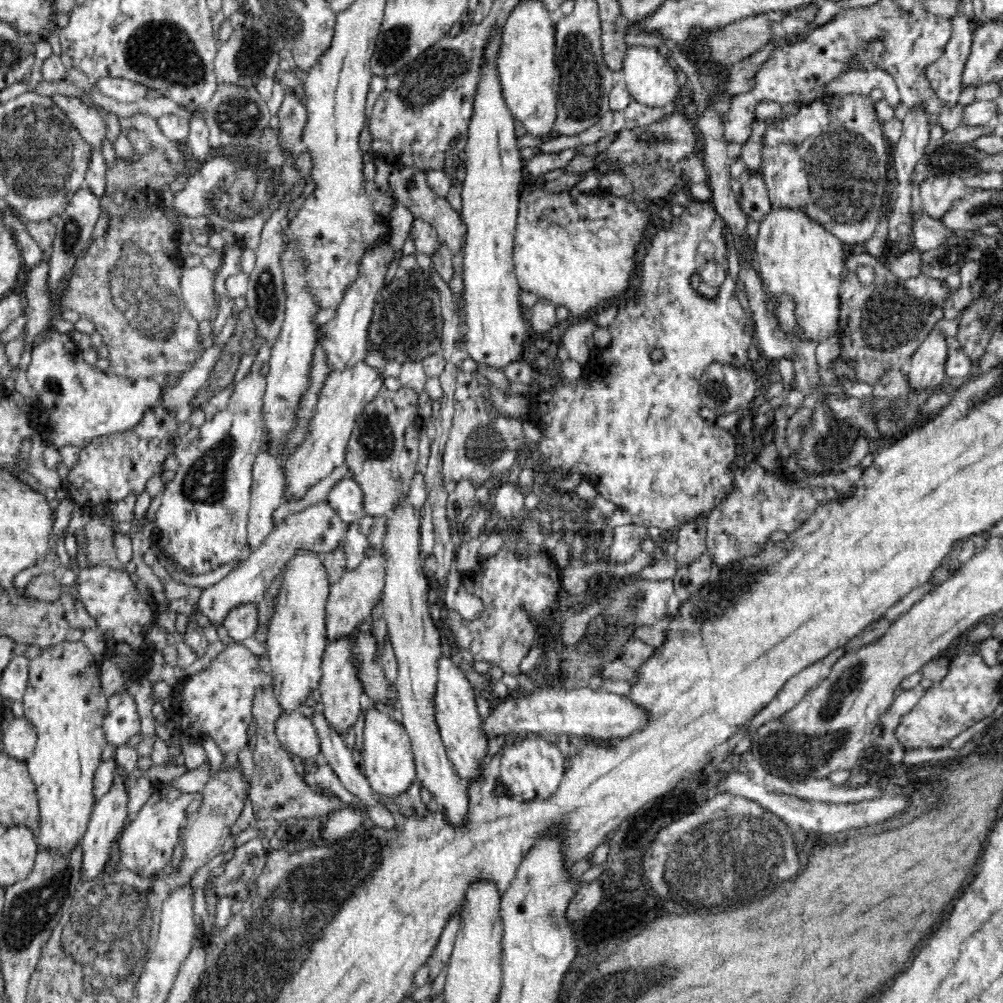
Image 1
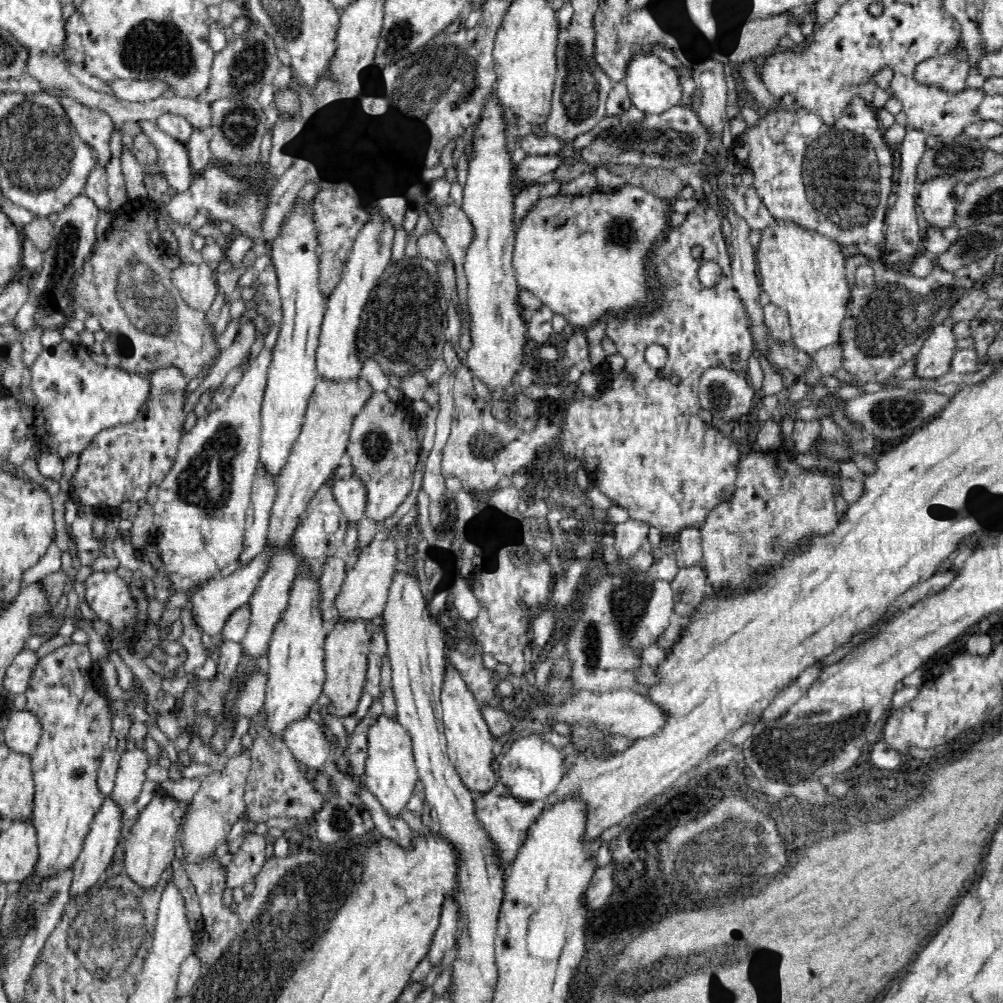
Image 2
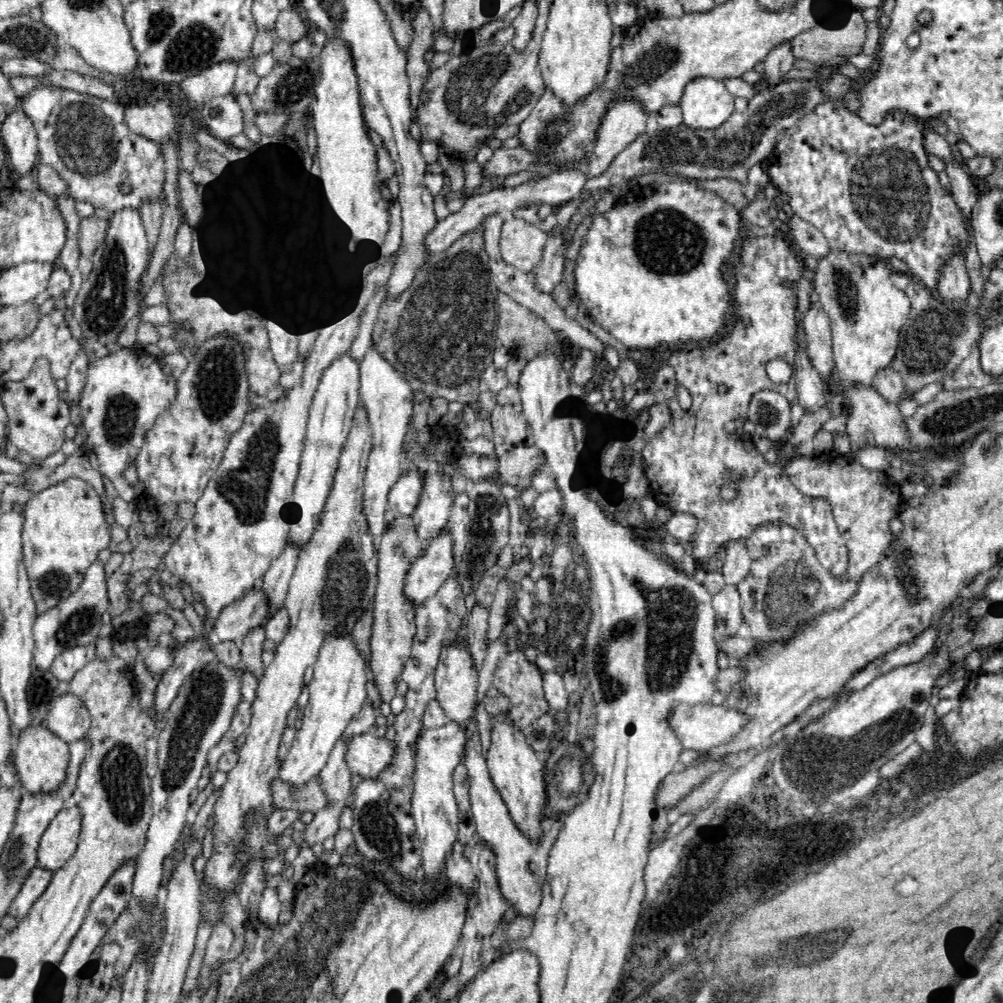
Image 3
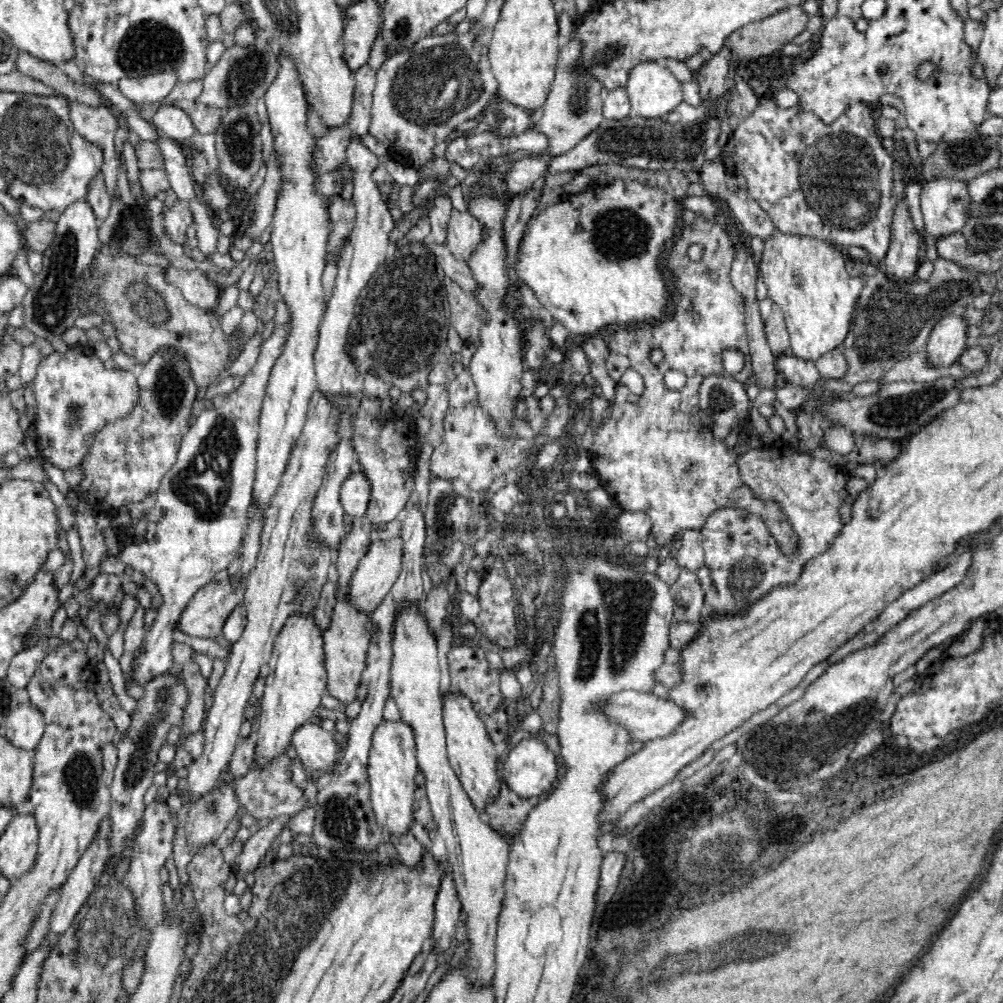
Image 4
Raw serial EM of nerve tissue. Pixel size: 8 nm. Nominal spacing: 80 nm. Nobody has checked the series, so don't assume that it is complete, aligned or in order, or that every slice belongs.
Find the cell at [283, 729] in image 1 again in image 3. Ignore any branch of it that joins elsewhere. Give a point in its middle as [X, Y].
[367, 756]

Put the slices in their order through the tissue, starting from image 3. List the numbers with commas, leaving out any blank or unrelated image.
3, 4, 2, 1

